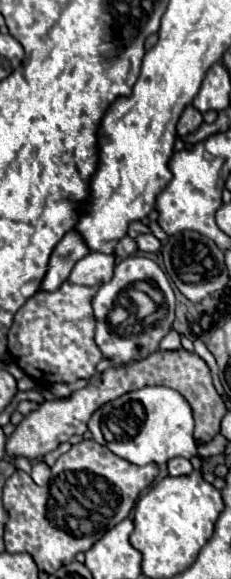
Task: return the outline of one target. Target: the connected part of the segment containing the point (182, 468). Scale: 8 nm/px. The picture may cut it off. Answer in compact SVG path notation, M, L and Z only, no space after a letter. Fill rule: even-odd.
M172 458L168 462L168 472L170 476L182 476L182 474L190 474L192 472L192 464L188 458Z

